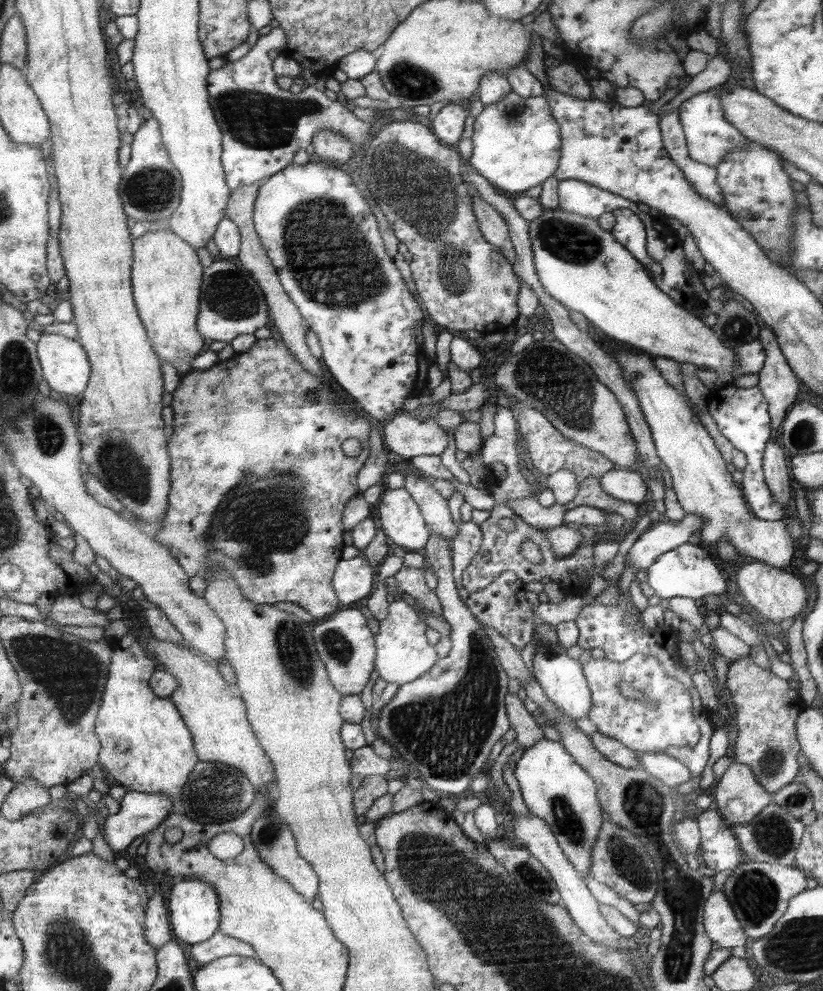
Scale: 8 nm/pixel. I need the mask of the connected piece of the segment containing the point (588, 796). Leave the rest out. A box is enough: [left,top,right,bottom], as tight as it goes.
[515,740,605,880]

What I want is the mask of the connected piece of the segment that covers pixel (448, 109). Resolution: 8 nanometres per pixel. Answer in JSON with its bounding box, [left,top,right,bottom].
[431,104,469,146]

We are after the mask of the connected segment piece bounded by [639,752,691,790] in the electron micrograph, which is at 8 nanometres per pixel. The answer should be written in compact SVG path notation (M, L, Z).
M645 752L645 754L639 756L639 762L641 762L641 768L645 772L659 778L671 790L673 790L673 786L683 784L691 778L691 772L689 772L689 768L685 768L685 764L679 764L675 758L665 756L665 754Z

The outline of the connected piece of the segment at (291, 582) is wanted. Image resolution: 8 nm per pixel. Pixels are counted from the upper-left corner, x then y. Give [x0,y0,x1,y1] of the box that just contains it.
[155,340,371,620]

